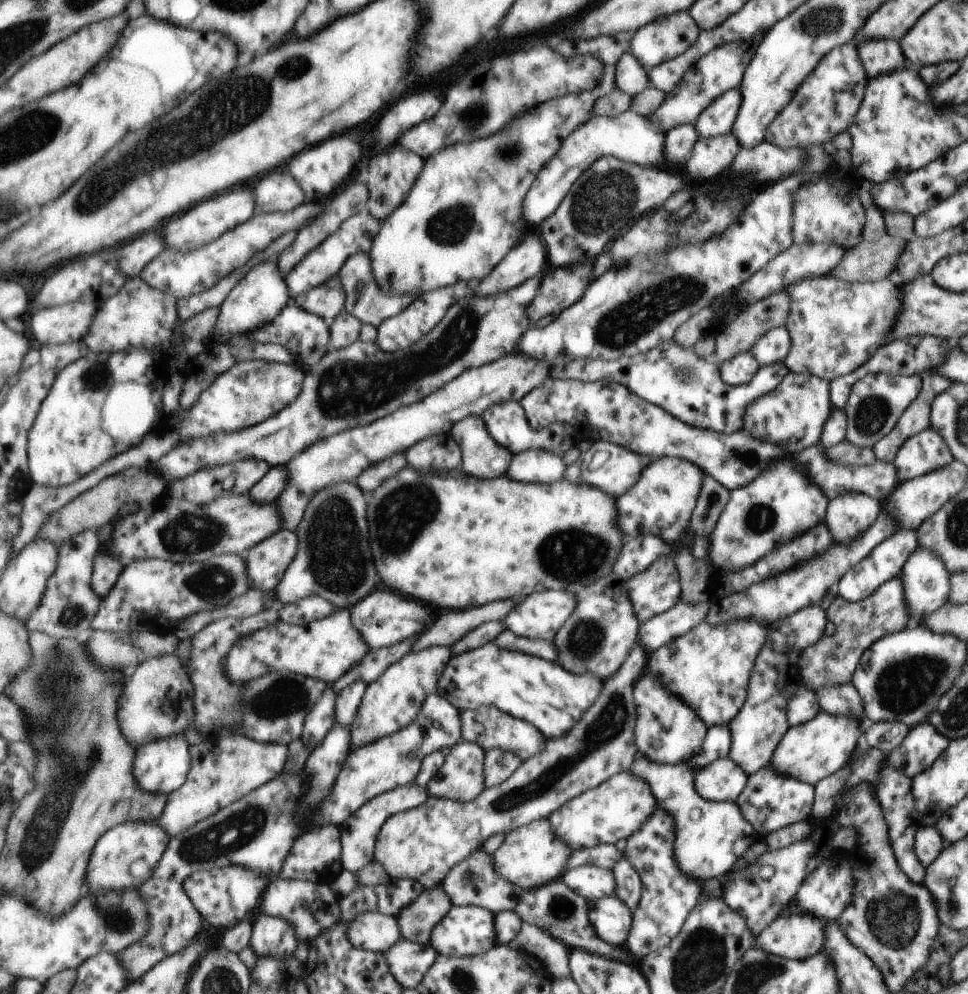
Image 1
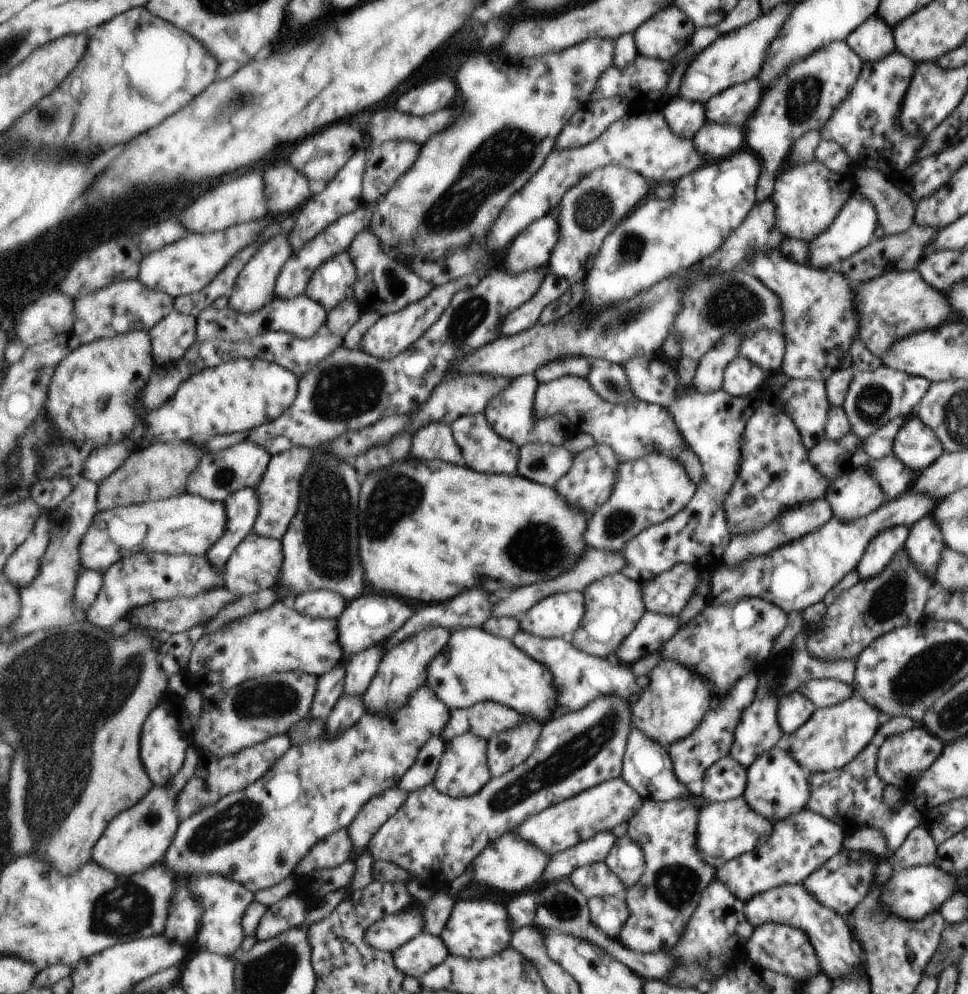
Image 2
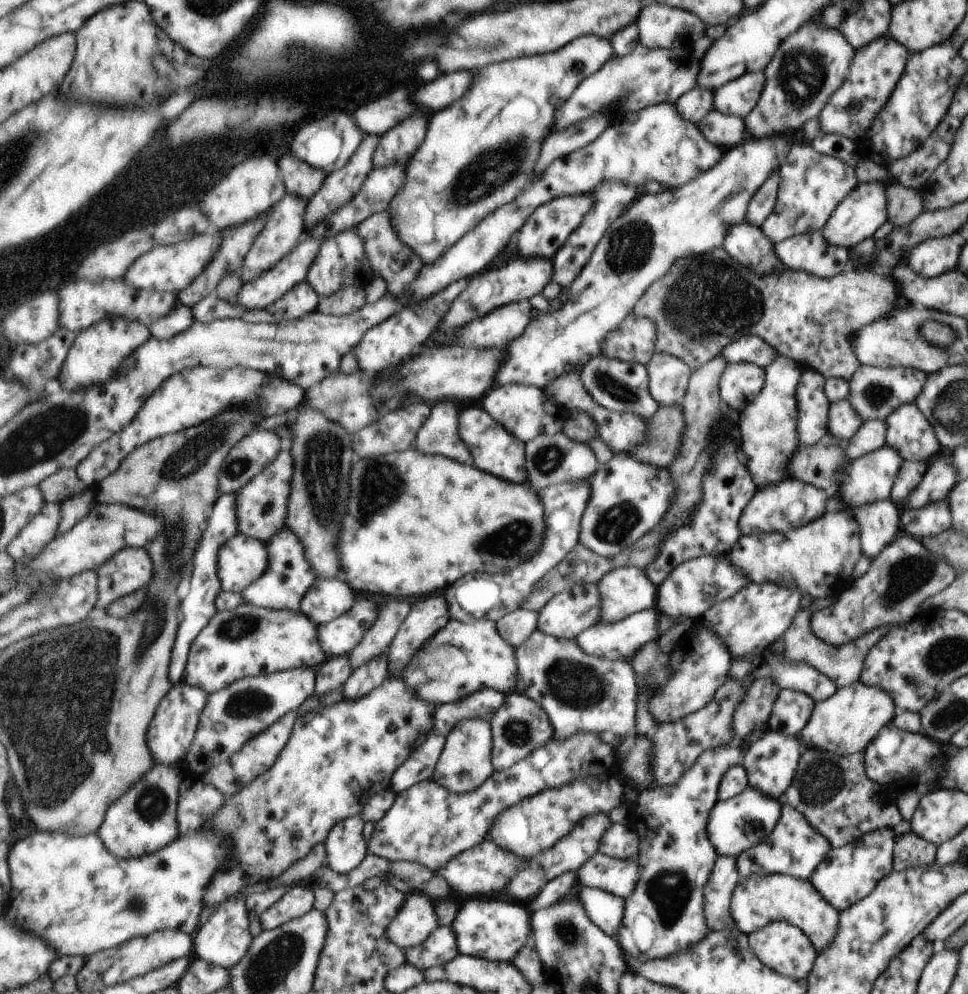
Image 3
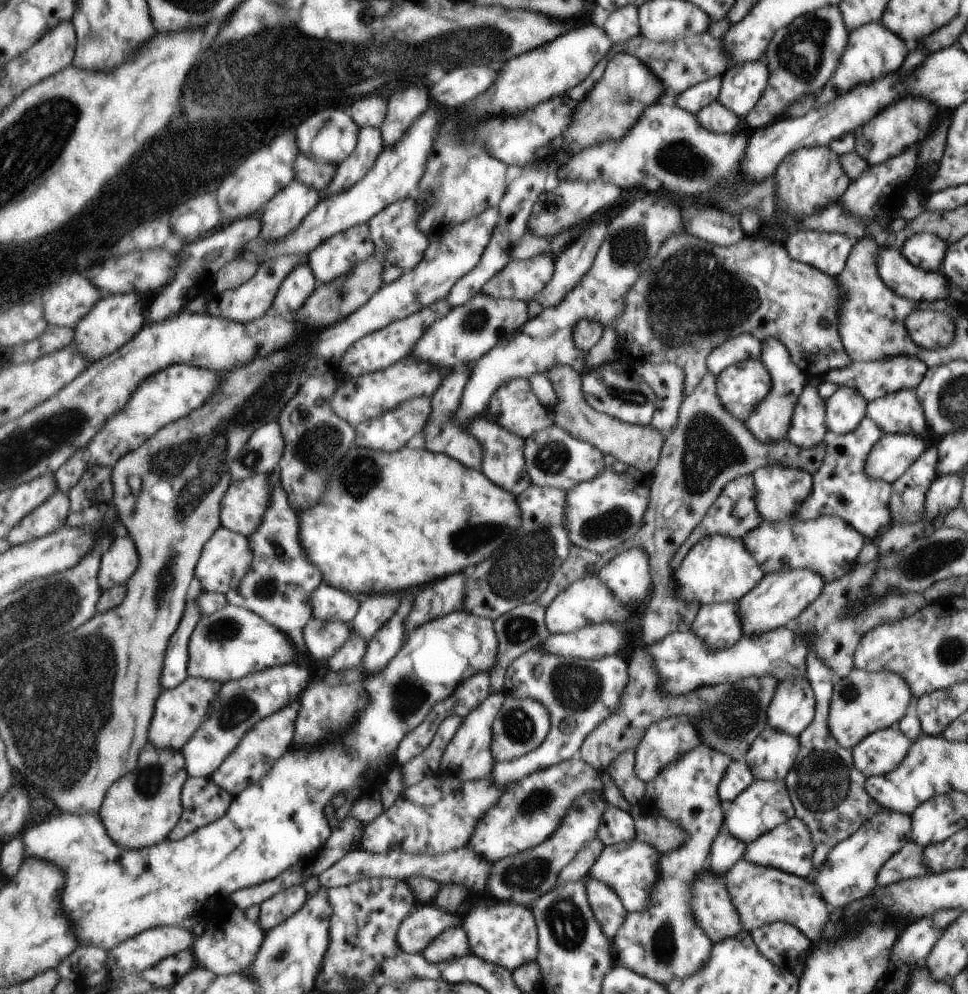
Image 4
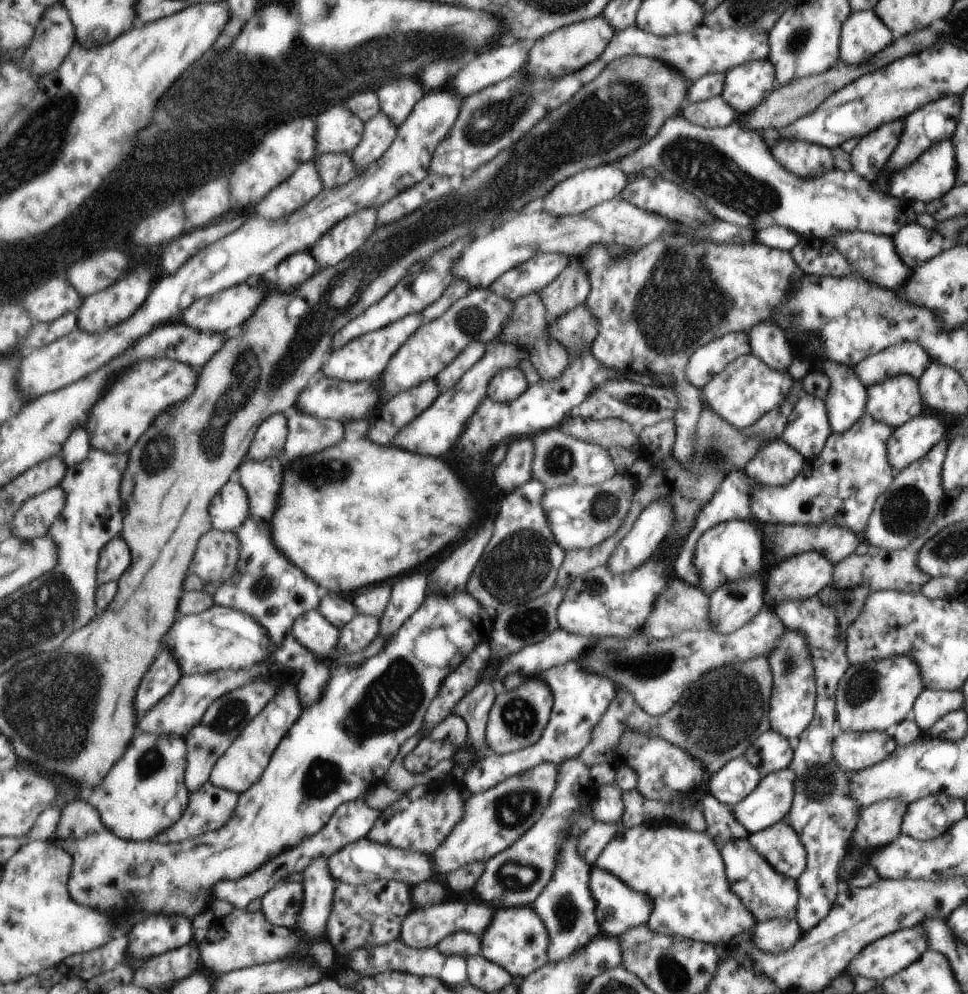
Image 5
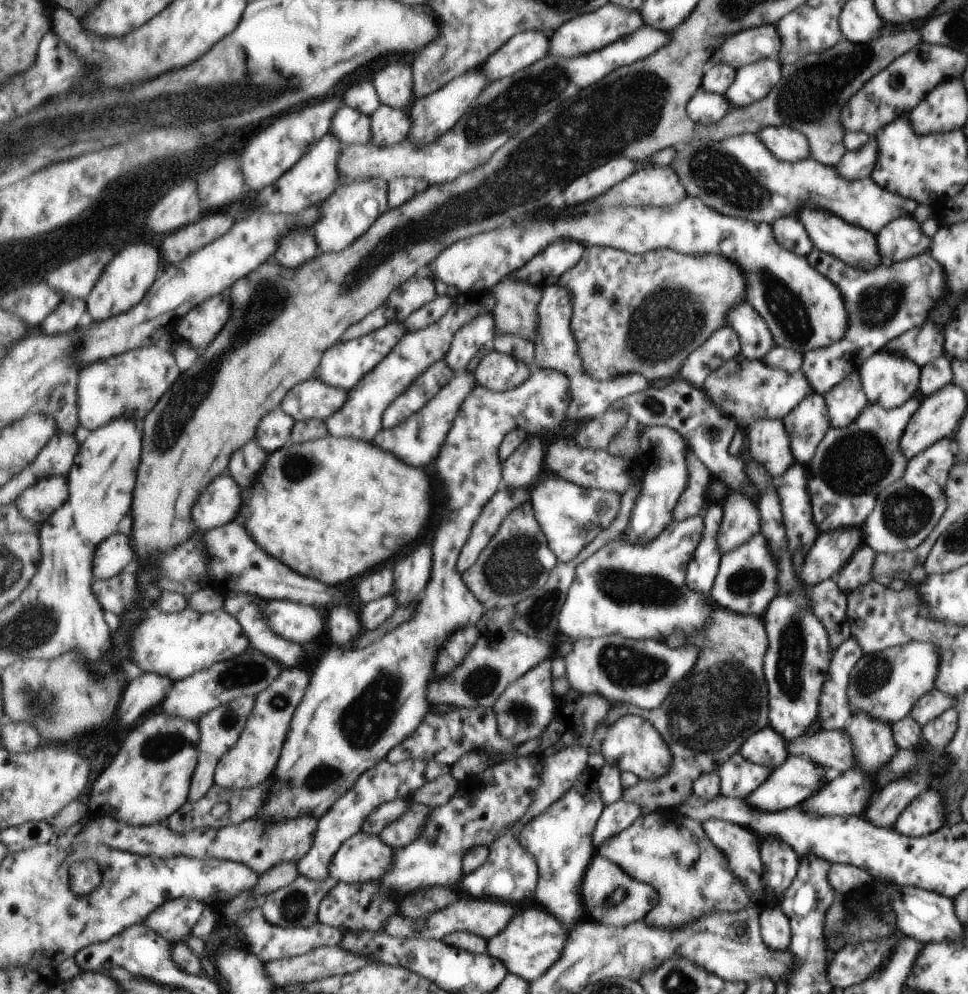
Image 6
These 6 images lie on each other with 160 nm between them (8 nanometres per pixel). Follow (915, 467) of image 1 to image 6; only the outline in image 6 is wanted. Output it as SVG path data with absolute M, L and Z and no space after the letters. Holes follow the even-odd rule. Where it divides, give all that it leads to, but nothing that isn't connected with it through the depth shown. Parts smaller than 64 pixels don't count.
M883 350L877 351L864 360L863 366L858 371L862 391L871 404L880 405L884 409L895 409L901 404L909 401L909 398L917 390L917 378L919 378L919 367L913 361L893 352L886 353Z

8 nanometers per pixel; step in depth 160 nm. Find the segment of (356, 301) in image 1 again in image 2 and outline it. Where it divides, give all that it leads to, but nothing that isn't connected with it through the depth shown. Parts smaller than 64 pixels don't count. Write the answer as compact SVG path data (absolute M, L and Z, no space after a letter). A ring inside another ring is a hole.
M371 229L364 230L352 242L348 253L357 267L357 282L354 284L354 296L361 310L377 311L381 316L403 310L411 303L416 303L428 296L435 288L413 272L397 256L388 255L382 249L381 241Z

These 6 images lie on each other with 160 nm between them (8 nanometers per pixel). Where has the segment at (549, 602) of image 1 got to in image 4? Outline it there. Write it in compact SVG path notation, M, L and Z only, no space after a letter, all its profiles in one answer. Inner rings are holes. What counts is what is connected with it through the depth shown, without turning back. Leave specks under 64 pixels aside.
M589 576L569 585L546 608L546 623L551 634L571 633L599 623L621 623L629 614L627 605L622 605L612 595L608 585L599 576Z

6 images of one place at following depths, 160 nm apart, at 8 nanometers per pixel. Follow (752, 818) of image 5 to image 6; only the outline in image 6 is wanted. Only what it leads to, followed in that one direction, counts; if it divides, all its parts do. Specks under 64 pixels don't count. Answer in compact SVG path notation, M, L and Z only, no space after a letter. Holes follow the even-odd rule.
M789 754L783 764L771 770L768 778L744 799L744 803L755 813L776 813L799 807L817 787L823 788L831 776L831 771L815 764L809 757Z

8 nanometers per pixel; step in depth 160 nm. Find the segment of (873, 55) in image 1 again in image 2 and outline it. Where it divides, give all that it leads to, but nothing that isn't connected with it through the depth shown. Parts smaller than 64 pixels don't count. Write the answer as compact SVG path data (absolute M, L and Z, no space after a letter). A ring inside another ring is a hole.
M875 15L865 19L845 42L863 63L877 63L891 55L896 48L893 28Z

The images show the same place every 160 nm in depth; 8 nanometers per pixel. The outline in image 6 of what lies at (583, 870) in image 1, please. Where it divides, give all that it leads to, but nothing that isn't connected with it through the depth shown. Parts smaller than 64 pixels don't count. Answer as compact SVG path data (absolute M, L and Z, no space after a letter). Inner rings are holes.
M663 810L637 816L625 830L614 834L596 847L596 854L612 861L636 881L641 881L656 889L659 897L657 904L643 920L650 927L659 927L666 931L679 931L702 916L714 912L737 912L749 906L747 889L732 874L724 853L721 854L720 849L717 850L716 845L708 839L708 835L700 822L684 817L678 812ZM685 846L691 846L693 850L697 850L697 858L687 868L679 862L679 852Z

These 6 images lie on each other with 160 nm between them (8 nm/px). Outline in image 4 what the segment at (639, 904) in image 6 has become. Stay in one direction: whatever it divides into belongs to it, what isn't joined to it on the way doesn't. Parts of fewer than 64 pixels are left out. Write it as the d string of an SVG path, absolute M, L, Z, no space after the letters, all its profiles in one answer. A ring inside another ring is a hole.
M589 876L588 899L599 921L600 928L610 938L615 938L616 932L623 926L624 916L628 914L620 897L608 885Z

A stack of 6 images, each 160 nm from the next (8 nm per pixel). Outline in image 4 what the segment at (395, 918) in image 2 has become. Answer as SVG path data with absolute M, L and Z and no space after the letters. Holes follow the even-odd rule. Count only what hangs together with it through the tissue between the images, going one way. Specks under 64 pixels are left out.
M434 902L418 904L400 924L398 943L405 953L422 953L443 931L457 925L462 926L459 914L451 914Z

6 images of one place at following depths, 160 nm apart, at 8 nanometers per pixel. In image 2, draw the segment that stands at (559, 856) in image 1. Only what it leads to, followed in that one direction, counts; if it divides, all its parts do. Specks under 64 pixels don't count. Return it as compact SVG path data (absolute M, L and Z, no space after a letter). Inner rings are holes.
M517 832L503 835L496 843L489 845L474 861L475 883L485 883L492 890L506 890L509 894L530 890L544 878L546 868L550 863L550 855L537 848L532 842L521 838Z

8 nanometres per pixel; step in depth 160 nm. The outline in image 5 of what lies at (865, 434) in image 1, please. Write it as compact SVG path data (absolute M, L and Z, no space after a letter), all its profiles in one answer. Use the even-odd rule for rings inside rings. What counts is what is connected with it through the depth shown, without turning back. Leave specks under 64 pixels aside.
M899 342L867 356L852 368L857 380L865 387L869 384L879 385L879 382L895 374L909 374L918 379L931 362L927 350L918 343Z

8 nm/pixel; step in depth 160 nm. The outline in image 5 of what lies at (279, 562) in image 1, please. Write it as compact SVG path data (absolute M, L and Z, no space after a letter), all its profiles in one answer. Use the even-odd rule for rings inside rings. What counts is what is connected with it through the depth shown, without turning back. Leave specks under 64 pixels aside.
M212 529L204 536L201 536L193 563L189 566L185 576L184 592L204 591L205 585L215 578L224 579L224 584L229 584L230 579L237 573L237 564L241 555L241 542L233 532L222 532Z

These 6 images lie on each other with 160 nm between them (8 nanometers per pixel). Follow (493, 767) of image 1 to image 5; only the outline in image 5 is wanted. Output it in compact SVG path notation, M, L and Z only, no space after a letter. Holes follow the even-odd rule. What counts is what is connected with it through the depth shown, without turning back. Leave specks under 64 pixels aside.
M529 677L519 690L500 690L488 720L487 744L490 750L498 755L506 755L537 744L544 735L545 728L548 728L553 706L554 696L549 684L536 677Z

